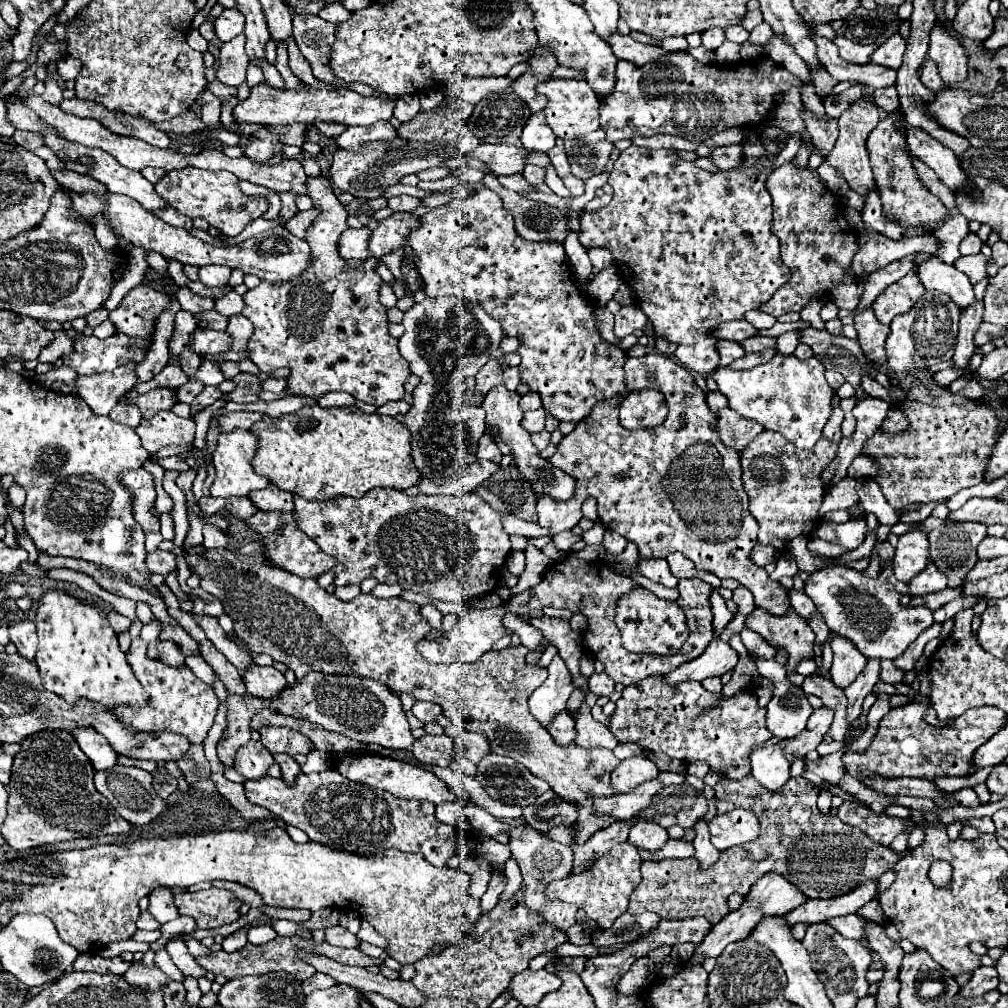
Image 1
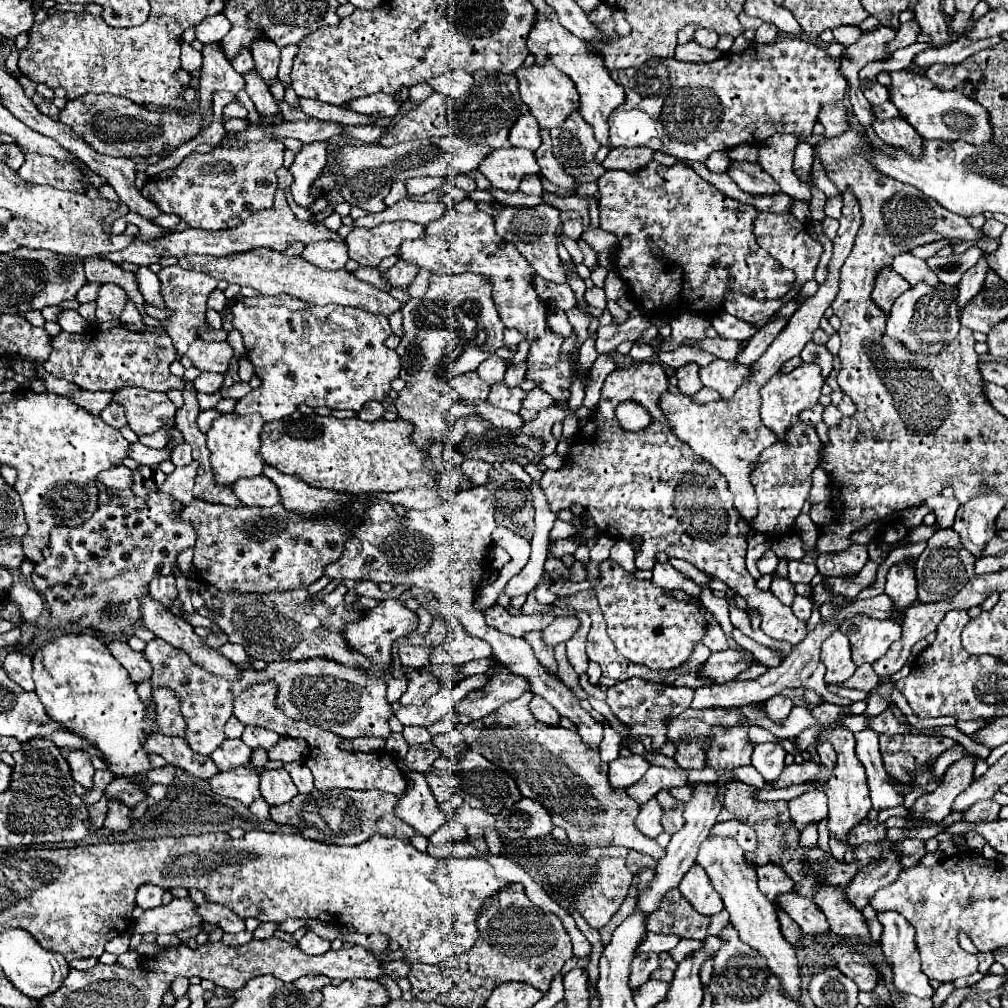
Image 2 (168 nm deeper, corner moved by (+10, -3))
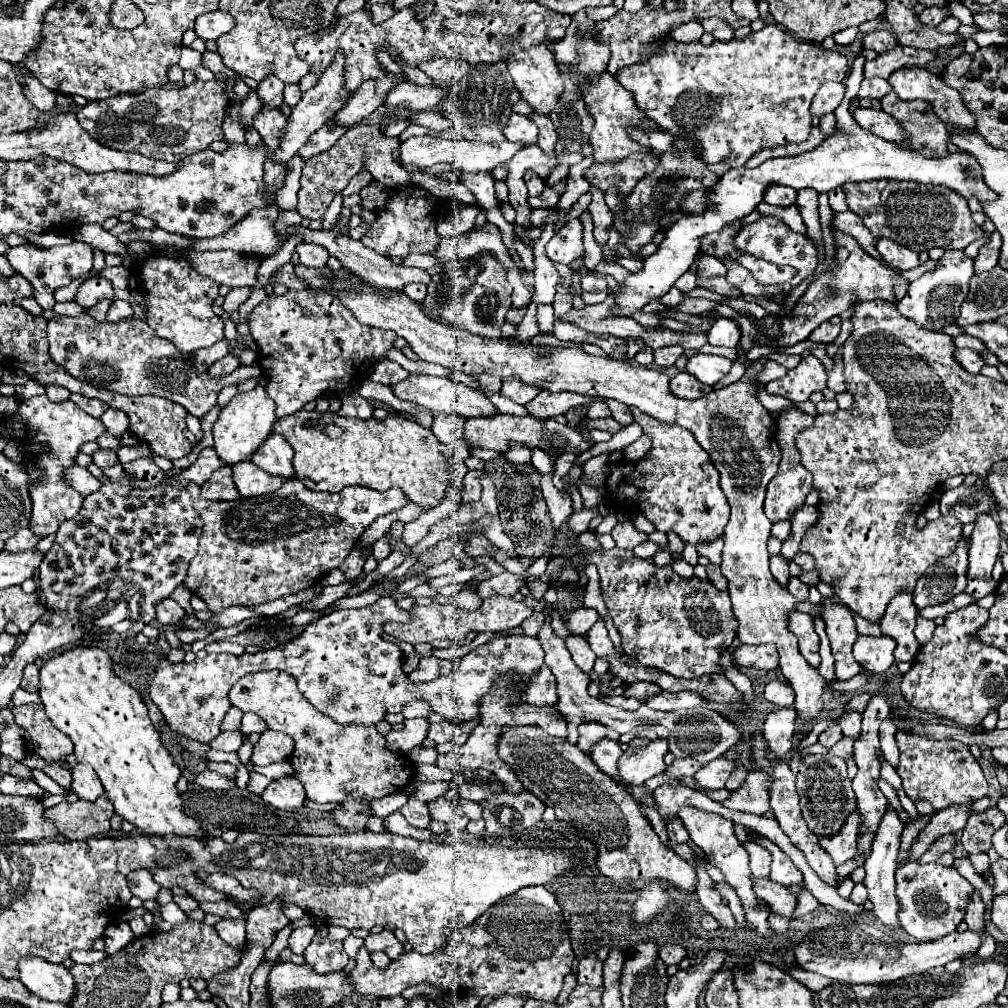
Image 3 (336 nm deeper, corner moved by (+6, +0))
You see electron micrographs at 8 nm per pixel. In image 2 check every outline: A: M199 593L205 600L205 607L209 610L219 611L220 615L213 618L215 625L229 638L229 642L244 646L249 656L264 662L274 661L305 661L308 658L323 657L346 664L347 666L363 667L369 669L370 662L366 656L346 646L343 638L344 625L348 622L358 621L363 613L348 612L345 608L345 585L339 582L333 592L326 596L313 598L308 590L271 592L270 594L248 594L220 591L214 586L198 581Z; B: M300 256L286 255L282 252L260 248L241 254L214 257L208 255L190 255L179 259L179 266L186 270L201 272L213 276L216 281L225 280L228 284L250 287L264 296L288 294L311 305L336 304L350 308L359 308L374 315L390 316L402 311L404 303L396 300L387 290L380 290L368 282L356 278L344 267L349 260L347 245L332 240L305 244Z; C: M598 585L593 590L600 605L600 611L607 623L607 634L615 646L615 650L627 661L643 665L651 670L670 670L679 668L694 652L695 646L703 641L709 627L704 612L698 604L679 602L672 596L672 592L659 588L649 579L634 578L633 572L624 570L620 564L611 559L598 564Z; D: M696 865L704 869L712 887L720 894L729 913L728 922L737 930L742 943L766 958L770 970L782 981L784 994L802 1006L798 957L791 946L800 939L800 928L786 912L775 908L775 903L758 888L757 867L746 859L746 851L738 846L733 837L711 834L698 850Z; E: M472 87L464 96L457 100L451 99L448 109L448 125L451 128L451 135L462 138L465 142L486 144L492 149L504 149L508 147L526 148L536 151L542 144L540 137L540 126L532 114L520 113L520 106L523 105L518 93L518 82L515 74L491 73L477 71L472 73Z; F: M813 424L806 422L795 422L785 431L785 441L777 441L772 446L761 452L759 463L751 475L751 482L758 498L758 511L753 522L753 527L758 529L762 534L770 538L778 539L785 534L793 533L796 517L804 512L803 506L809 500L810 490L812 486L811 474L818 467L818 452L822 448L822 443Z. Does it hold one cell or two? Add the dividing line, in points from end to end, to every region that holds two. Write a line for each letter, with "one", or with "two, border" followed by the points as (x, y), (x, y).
A: one
B: two, border (299, 256), (321, 269), (343, 268)
C: one
D: two, border (777, 909), (776, 916), (779, 929), (790, 944)
E: two, border (520, 114), (507, 135), (507, 140), (511, 146)
F: one

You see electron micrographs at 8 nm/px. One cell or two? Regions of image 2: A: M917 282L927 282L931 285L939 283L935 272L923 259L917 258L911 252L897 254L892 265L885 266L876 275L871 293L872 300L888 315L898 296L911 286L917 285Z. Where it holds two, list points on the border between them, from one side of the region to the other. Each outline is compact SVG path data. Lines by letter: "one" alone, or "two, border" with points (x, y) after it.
A: two, border (890, 267), (901, 275), (911, 285)

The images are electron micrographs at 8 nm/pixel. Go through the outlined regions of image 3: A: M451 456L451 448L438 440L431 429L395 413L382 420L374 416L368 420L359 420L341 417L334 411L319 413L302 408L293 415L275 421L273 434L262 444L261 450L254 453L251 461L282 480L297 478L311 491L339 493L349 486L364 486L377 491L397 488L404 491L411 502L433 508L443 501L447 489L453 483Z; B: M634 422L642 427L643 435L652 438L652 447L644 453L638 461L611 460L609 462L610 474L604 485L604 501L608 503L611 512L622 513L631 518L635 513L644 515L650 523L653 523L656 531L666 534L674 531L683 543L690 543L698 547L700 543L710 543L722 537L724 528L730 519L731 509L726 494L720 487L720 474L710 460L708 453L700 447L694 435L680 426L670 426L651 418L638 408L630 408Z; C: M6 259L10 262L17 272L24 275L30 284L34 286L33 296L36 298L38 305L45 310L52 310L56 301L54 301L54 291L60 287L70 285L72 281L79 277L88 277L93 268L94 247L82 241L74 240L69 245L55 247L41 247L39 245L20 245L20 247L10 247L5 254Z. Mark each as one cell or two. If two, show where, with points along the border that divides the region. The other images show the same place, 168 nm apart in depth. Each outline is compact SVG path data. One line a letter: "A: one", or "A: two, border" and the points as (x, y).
A: two, border (273, 434), (279, 434), (293, 451), (291, 462), (296, 477)
B: one
C: one

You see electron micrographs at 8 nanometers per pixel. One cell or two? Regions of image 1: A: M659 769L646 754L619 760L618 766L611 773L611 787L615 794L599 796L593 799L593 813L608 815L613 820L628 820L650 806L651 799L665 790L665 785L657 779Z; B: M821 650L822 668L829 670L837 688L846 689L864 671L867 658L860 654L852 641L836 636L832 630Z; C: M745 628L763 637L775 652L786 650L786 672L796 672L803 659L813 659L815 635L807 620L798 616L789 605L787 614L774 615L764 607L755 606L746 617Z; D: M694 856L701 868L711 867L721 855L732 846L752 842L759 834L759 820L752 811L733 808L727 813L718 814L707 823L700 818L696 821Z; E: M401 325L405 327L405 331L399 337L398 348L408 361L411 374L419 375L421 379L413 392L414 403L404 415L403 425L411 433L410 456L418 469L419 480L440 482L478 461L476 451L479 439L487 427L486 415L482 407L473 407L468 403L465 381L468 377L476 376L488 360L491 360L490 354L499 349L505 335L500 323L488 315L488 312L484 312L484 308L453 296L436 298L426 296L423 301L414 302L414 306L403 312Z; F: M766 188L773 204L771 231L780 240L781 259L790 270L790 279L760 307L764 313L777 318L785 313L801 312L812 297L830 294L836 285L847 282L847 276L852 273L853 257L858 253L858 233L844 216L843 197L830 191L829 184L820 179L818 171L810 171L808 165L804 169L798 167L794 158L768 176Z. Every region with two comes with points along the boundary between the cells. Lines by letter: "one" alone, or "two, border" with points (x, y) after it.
A: two, border (656, 779), (646, 780), (632, 790), (615, 794)
B: two, border (835, 635), (829, 642), (833, 653), (829, 669)
C: one
D: two, border (709, 823), (710, 841), (720, 851)
E: one
F: one

